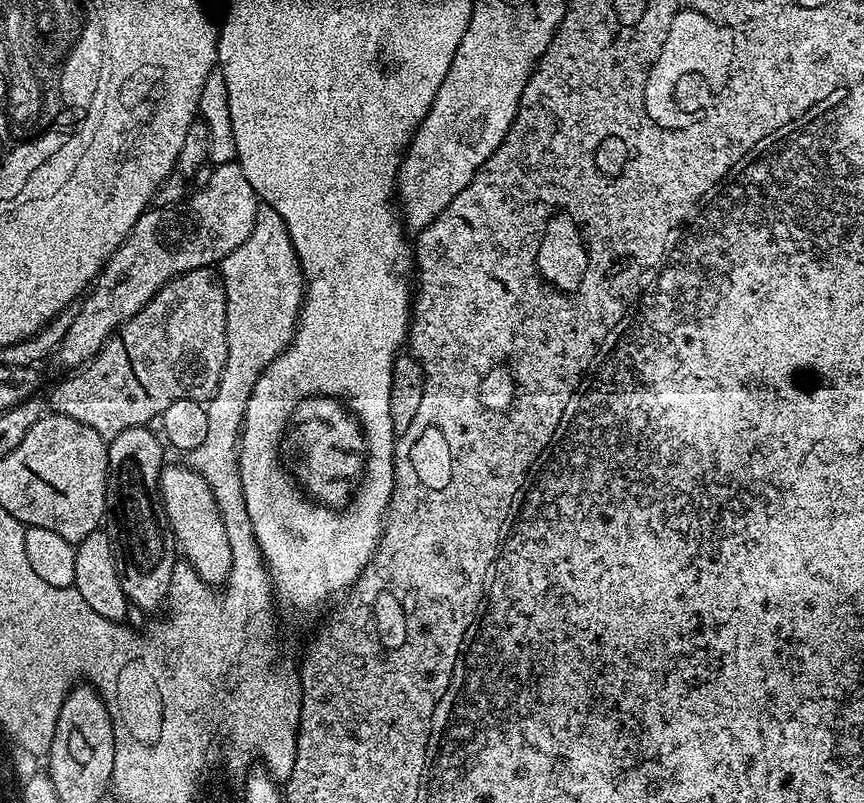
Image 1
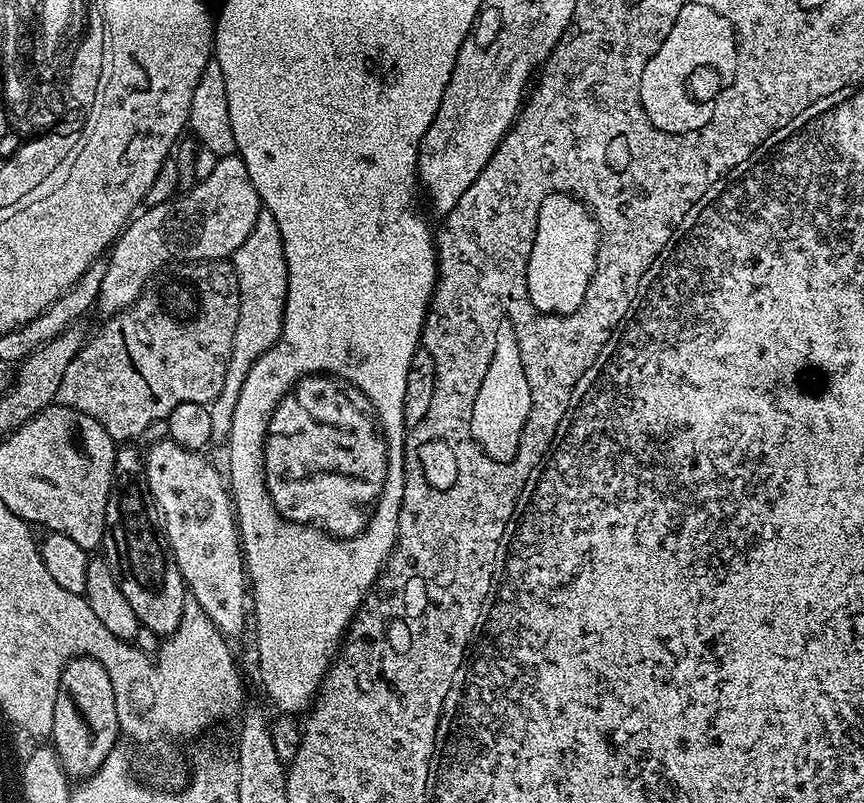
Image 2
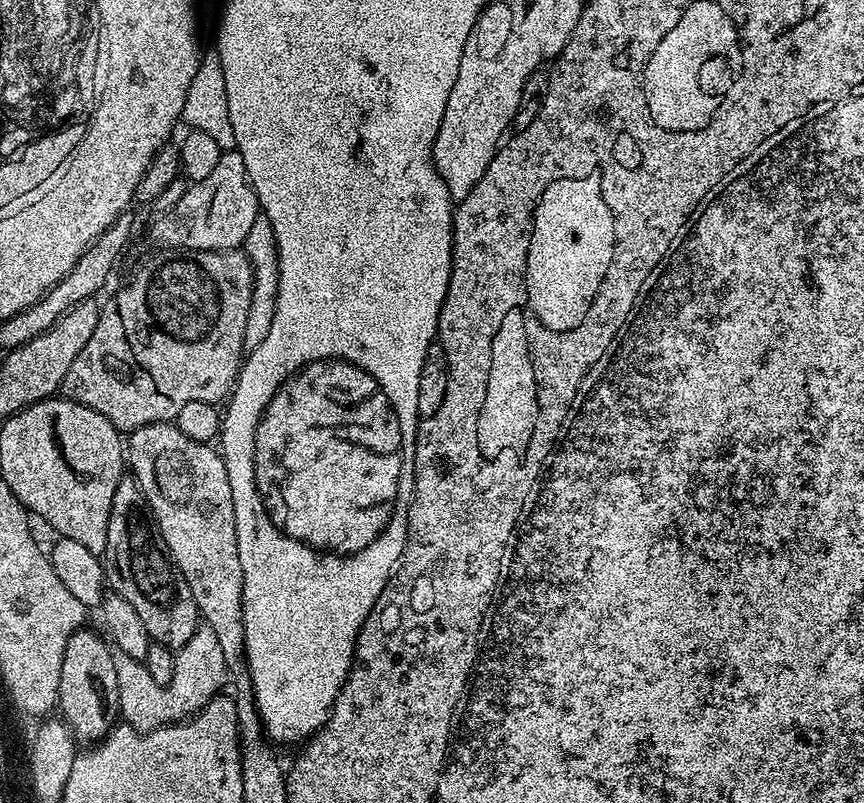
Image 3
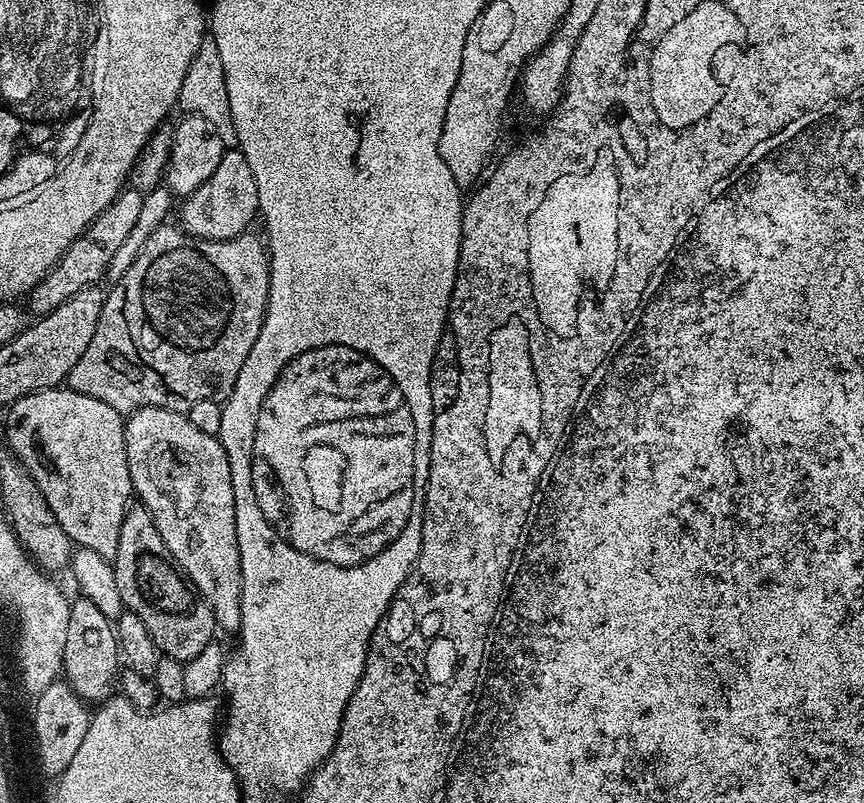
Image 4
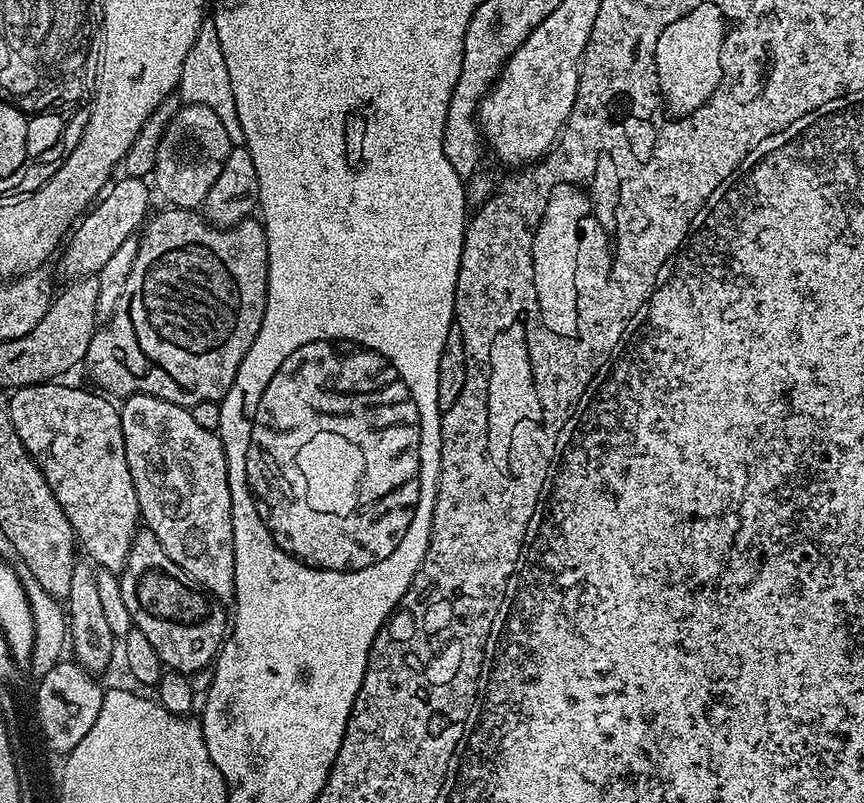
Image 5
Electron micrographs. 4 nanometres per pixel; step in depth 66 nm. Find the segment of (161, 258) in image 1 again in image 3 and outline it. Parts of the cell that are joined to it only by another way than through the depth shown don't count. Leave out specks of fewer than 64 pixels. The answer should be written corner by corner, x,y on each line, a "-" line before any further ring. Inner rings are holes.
224,150
221,151
220,157
218,158
218,166
214,166
214,170
205,180
198,180
187,185
189,188
173,202
172,208
168,208
156,221
152,224
152,236
156,240
161,240
164,244
169,244
172,248
184,248
185,253
191,254
193,252
231,252
239,249
243,245
246,234
250,234
250,226
254,226
256,217
261,215
260,203
256,197
256,191
252,189
252,183
248,180
246,174
246,162
242,162
242,154
235,150

